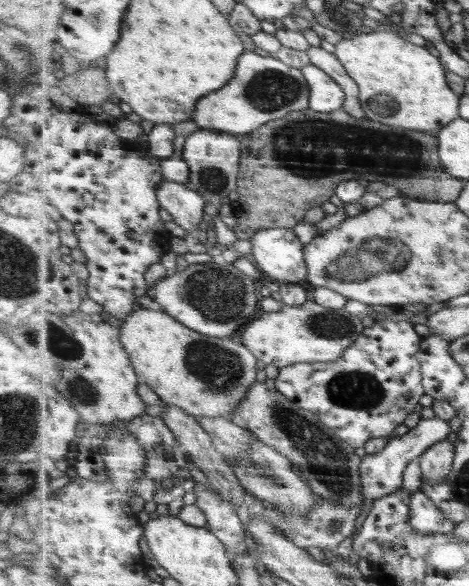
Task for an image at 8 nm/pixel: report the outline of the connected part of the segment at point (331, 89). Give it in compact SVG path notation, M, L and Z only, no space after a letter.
M310 64L302 69L311 83L311 108L320 113L332 113L344 108L347 91L324 68Z

